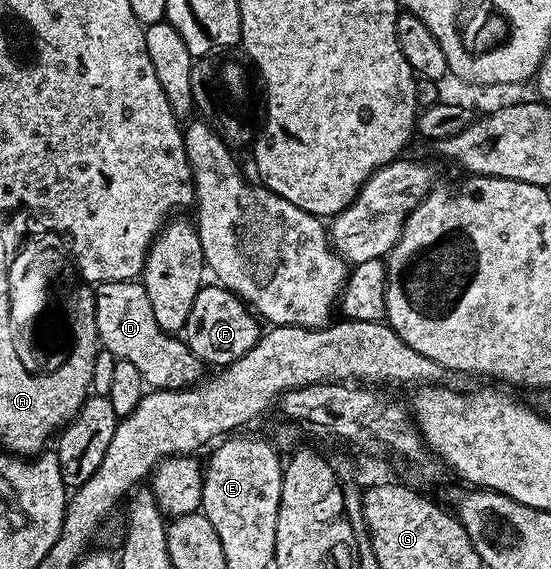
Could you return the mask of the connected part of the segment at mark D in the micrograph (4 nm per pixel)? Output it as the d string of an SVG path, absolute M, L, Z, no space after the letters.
M138 280L97 285L95 316L99 345L112 353L115 360L132 362L151 389L189 388L203 379L202 360L192 354L183 339L160 330L160 322L156 322L156 314L152 314L152 302L148 302L146 287Z

